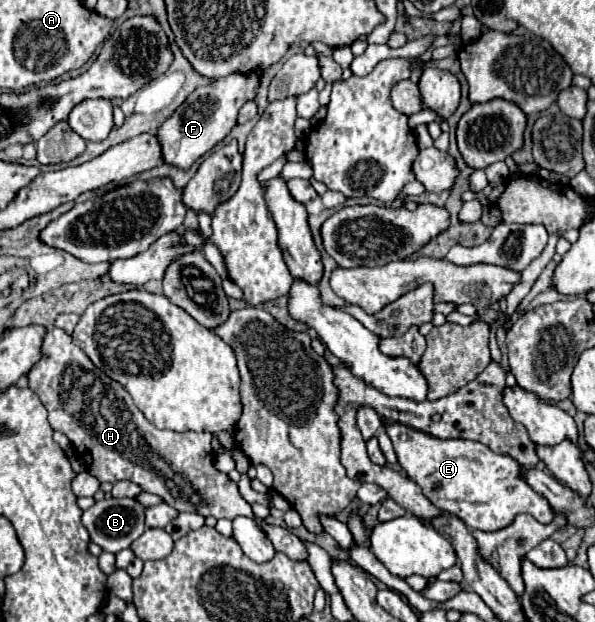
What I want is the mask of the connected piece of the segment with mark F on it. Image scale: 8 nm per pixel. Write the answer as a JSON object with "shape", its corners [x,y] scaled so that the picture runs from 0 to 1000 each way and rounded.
{"shape":[[[387,119],[380,125],[353,132],[350,138],[329,141],[262,212],[262,222],[272,238],[272,260],[303,273],[316,273],[333,254],[339,254],[366,228],[373,228],[397,203],[403,170],[413,161],[427,158],[434,132],[437,119],[424,119],[417,125],[410,119]]]}

